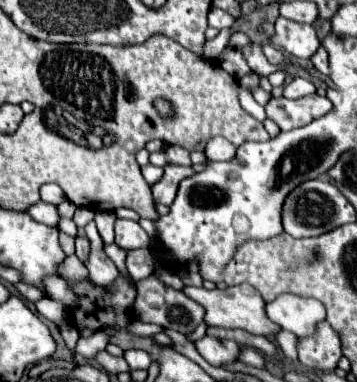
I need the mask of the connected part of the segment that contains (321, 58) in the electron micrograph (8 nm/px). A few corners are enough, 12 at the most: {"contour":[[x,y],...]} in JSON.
{"contour":[[322,46],[310,60],[320,74],[328,74],[328,54]]}

